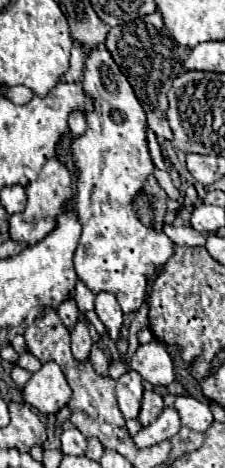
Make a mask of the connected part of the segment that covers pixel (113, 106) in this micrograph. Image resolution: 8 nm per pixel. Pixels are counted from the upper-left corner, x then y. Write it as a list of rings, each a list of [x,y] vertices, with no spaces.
[[[99,44],[93,50],[89,50],[85,58],[85,70],[83,70],[83,88],[87,94],[93,96],[95,104],[93,104],[93,112],[87,114],[89,130],[83,136],[75,138],[75,142],[71,144],[73,162],[79,172],[75,208],[79,212],[79,220],[83,226],[79,248],[75,252],[75,272],[79,280],[93,294],[111,292],[117,298],[121,310],[127,314],[141,308],[145,300],[145,284],[153,276],[155,268],[159,264],[165,264],[171,258],[173,242],[163,232],[141,224],[141,220],[133,212],[133,204],[131,204],[133,198],[143,190],[147,176],[153,174],[153,160],[149,156],[149,148],[145,140],[147,120],[139,100],[135,98],[131,84],[127,82],[119,66],[113,62],[105,44]]]

